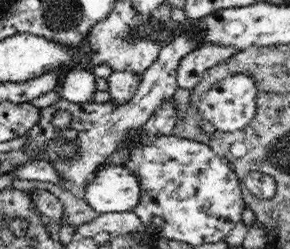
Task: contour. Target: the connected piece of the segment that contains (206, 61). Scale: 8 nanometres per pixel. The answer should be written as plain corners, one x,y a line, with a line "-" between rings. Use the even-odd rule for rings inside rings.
208,44
186,54
180,61
177,70
178,86
193,89
200,84
200,79
208,69
226,61
236,52
239,52
239,48
229,46
229,44

